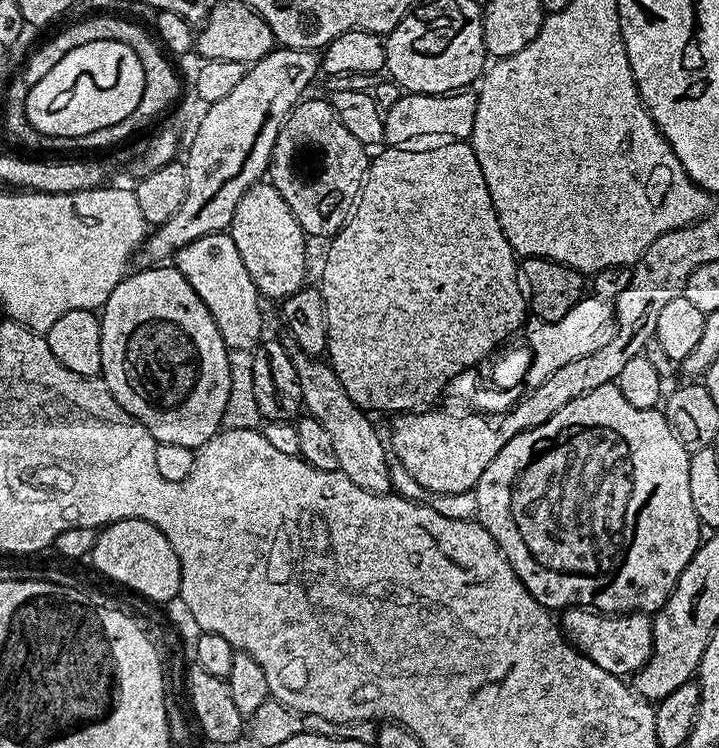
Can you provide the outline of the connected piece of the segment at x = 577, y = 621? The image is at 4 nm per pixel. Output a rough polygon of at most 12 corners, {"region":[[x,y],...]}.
{"region":[[563,609],[568,643],[610,674],[652,656],[647,615]]}

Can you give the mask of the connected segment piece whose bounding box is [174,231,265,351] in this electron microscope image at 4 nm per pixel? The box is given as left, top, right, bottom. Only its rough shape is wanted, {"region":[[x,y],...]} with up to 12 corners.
{"region":[[227,231],[176,252],[224,345],[255,349],[262,297]]}

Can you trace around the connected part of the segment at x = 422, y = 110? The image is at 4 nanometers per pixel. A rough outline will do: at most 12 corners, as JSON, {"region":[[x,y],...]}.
{"region":[[476,92],[401,94],[384,113],[383,143],[419,136],[467,141]]}

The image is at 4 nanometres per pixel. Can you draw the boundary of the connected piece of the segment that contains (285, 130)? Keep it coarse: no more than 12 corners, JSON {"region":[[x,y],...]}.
{"region":[[301,99],[270,182],[305,233],[348,221],[370,156],[327,99]]}

